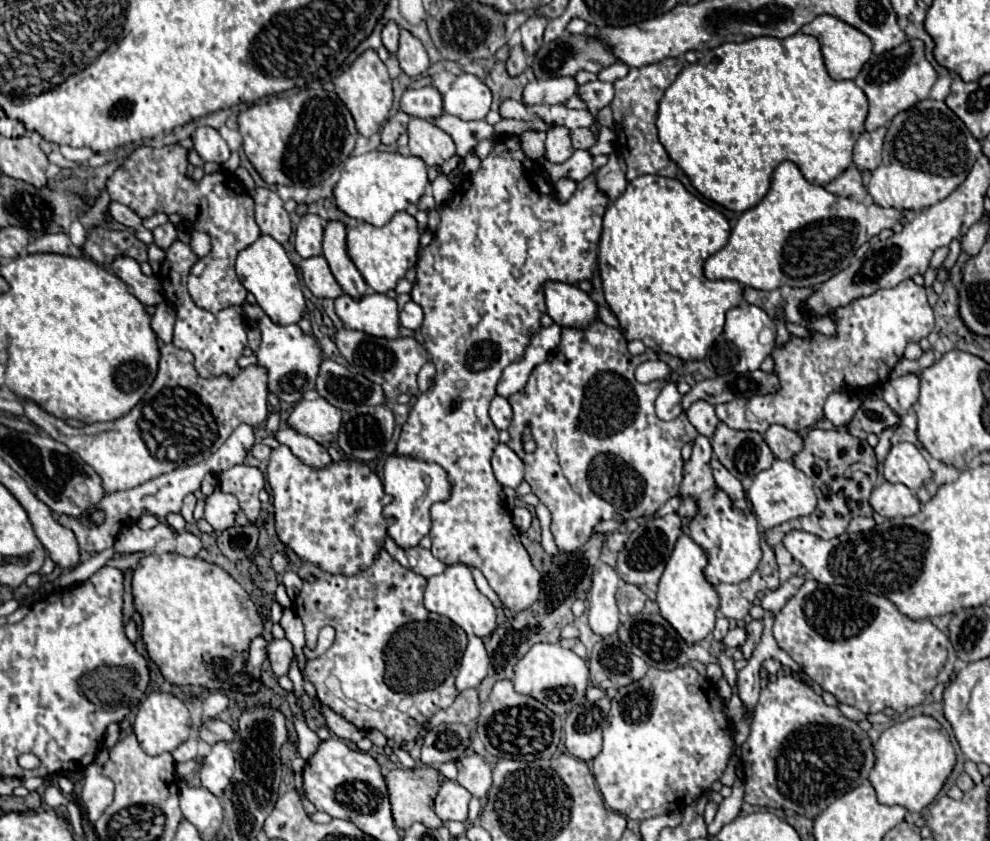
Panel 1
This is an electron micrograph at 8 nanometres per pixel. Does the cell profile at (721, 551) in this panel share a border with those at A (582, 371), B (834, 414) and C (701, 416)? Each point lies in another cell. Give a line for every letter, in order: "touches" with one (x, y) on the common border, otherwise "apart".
A: touches (681, 478)
B: apart
C: touches (705, 437)

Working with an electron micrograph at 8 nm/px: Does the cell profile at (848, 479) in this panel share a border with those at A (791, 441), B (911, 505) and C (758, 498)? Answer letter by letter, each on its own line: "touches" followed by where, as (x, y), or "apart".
A: touches (801, 449)
B: touches (869, 495)
C: touches (813, 488)

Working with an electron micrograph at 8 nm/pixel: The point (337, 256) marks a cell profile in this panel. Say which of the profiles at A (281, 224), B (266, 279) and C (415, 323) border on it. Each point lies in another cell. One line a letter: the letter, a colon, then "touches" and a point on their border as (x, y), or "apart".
A: apart
B: apart
C: apart

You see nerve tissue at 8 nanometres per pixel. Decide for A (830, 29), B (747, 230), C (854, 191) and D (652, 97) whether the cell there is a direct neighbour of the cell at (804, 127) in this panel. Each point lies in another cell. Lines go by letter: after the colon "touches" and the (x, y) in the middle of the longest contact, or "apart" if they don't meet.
A: touches (823, 58)
B: touches (771, 177)
C: touches (836, 176)
D: touches (656, 120)

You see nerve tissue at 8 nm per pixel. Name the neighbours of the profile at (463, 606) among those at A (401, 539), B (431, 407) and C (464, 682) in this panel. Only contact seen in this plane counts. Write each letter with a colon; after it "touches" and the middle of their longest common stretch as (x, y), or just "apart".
A: apart
B: touches (458, 563)
C: touches (477, 636)

